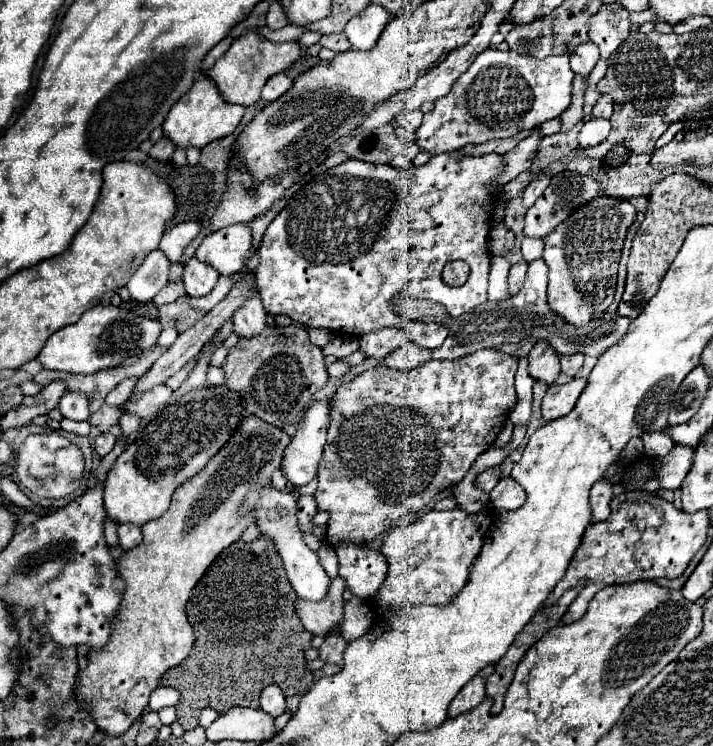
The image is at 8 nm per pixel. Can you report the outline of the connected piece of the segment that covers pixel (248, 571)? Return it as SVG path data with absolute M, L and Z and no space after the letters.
M266 536L254 542L236 542L228 546L204 572L200 582L196 584L188 606L188 622L194 628L196 642L188 654L188 658L178 664L178 668L170 668L166 676L162 676L160 686L172 686L180 690L180 700L174 706L178 712L178 722L184 730L192 730L198 726L200 710L210 706L216 712L224 712L234 706L258 708L260 692L276 684L282 688L284 696L304 694L310 690L314 676L306 666L304 650L310 648L312 634L302 628L302 620L298 620L296 612L296 594L286 580L286 572L282 568L282 558L278 550L274 550L274 542Z

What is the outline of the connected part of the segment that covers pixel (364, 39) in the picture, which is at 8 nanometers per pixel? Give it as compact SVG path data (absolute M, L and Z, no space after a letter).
M370 4L364 12L360 12L360 16L354 16L346 24L344 34L350 40L354 50L370 50L378 42L388 20L390 20L390 14L384 6Z

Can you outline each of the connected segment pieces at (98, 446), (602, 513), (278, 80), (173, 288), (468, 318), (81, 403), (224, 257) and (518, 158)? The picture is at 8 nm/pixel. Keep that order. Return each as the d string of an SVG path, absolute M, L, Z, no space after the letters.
M104 432L94 440L94 450L98 456L106 456L114 448L114 444L116 444L116 438L110 432Z
M602 478L590 490L590 506L594 514L594 522L606 520L610 516L610 500L612 500L612 482Z
M276 74L272 76L264 88L262 88L262 100L268 104L268 102L274 102L276 98L280 98L284 92L288 92L292 88L292 80L286 76L286 74Z
M178 282L178 284L168 284L152 302L154 302L154 306L164 306L164 304L174 302L174 300L180 298L180 296L184 296L184 286L182 286L182 282Z
M542 258L532 260L528 264L528 272L526 272L526 282L522 286L522 290L514 296L510 296L504 302L484 302L478 308L462 314L460 318L450 322L450 334L444 340L442 346L438 348L427 349L420 348L416 344L404 344L402 348L396 348L394 352L390 352L390 356L382 358L382 366L388 366L392 370L412 370L418 364L424 364L430 358L460 358L464 354L476 352L478 348L494 348L498 344L504 342L522 342L526 338L536 338L536 340L546 340L552 344L554 350L558 350L558 354L574 354L574 352L582 352L586 356L594 356L598 358L602 352L606 352L612 344L620 342L624 338L624 332L628 330L632 320L626 320L626 316L600 316L596 320L592 320L586 328L572 328L570 324L566 324L558 314L554 314L550 310L547 302L547 286L548 286L548 268L546 262Z
M64 392L64 396L60 398L60 412L64 418L70 420L88 420L90 416L90 408L88 408L88 398L82 392Z
M232 224L222 232L212 232L198 246L196 258L208 262L222 276L236 276L244 270L252 248L252 230L248 224Z
M534 128L528 138L524 138L514 150L510 150L510 152L504 154L506 172L498 178L500 186L504 186L512 178L516 178L520 172L524 172L524 170L528 170L532 166L540 142L542 142L542 132L540 132L540 128Z

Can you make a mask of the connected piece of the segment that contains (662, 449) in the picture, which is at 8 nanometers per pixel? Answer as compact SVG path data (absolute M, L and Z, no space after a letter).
M652 432L652 434L648 434L648 436L642 438L642 440L644 440L646 454L648 454L650 458L666 456L666 454L672 450L672 446L674 446L672 438L668 438L664 432Z

